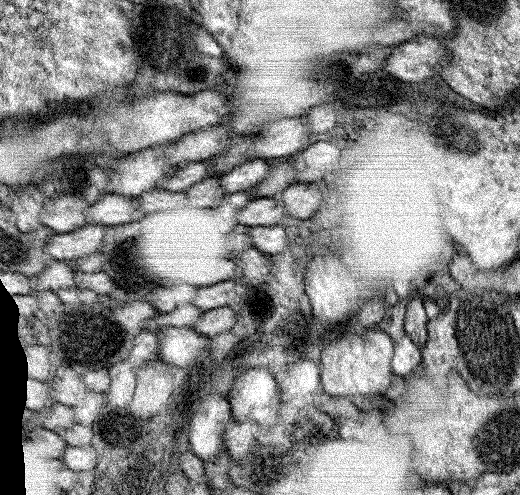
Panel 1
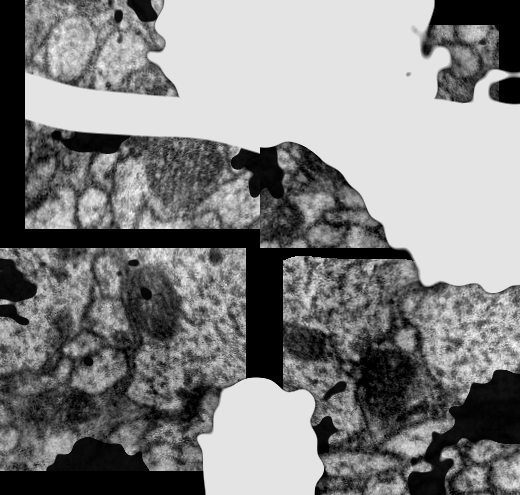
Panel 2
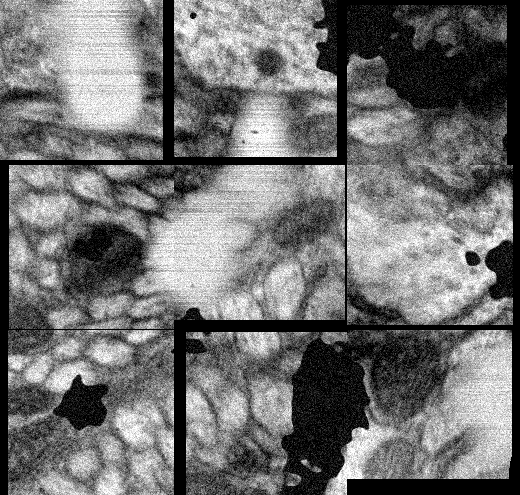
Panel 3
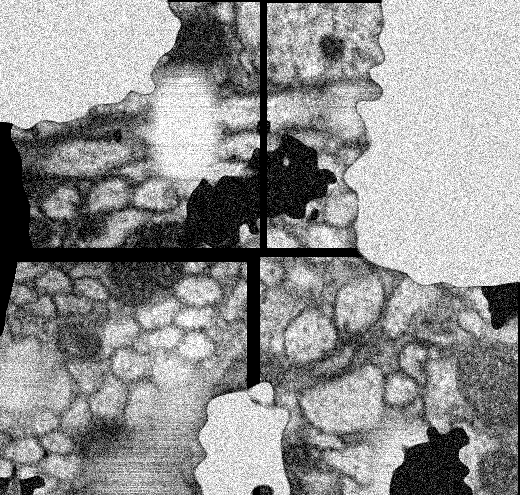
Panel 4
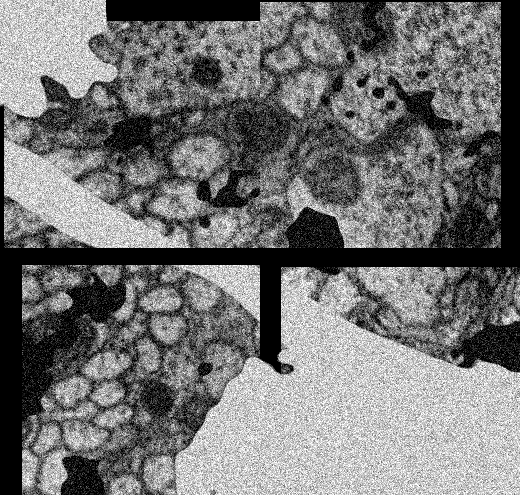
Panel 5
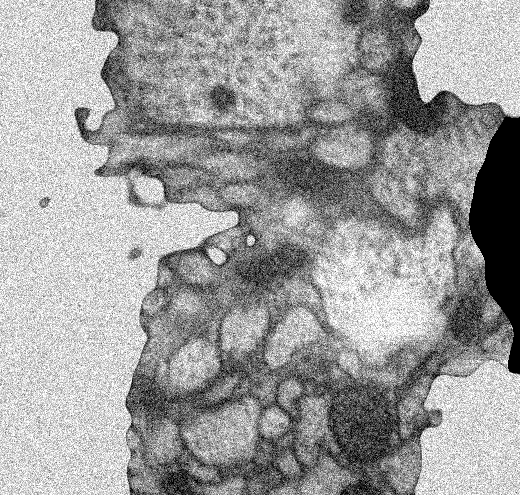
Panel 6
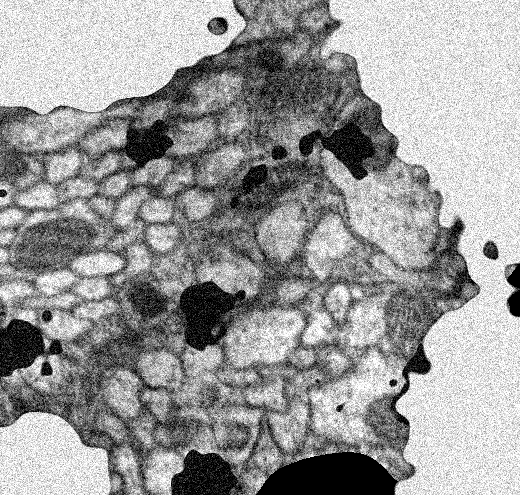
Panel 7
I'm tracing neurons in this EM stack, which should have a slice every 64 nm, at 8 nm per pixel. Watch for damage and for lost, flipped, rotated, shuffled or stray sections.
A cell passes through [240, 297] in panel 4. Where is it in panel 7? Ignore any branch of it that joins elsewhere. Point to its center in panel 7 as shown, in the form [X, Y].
[139, 260]

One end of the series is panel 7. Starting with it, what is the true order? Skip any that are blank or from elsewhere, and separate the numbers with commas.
7, 5, 1, 3, 2, 6, 4

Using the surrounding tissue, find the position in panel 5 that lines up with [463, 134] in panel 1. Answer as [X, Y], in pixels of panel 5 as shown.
[343, 179]

